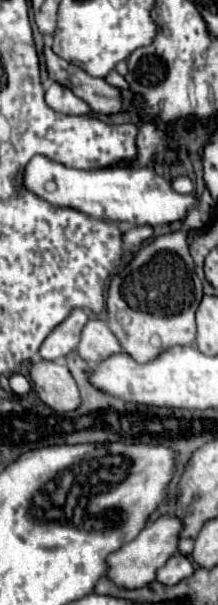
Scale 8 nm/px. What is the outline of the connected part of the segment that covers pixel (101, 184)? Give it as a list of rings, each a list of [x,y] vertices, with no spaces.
[[[42,155],[32,157],[32,161],[26,167],[24,173],[24,185],[42,197],[44,201],[56,205],[56,207],[72,207],[76,211],[82,211],[94,219],[110,219],[110,221],[120,221],[120,223],[130,223],[130,225],[166,225],[174,221],[182,221],[188,217],[192,209],[200,205],[200,197],[196,193],[178,193],[172,189],[172,183],[158,175],[152,167],[114,167],[114,169],[100,169],[100,171],[82,171],[82,169],[68,169],[60,163],[48,161]]]

